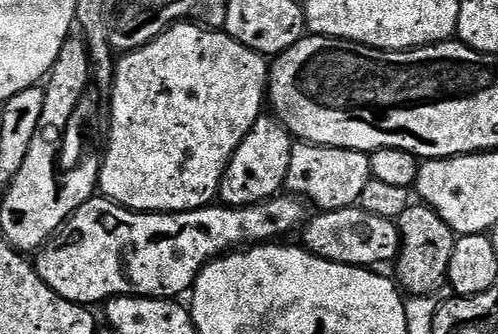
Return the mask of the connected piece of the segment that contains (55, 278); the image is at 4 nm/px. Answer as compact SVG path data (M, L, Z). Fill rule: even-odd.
M279 192L273 198L265 198L263 202L257 202L255 206L223 206L221 204L211 204L204 206L200 210L184 210L180 214L160 214L157 212L139 212L137 210L129 210L123 206L118 206L109 198L95 196L88 199L74 215L61 226L57 234L37 251L36 254L36 269L38 275L44 280L44 284L48 284L48 288L52 288L52 292L56 292L64 300L75 302L78 306L87 308L93 307L93 302L105 304L110 298L120 297L122 295L138 295L140 297L150 298L169 298L177 299L182 294L185 295L187 291L193 287L195 280L198 279L198 274L215 258L221 258L231 252L237 251L239 248L249 248L259 244L270 244L275 240L282 240L285 234L290 234L294 229L305 227L308 222L308 206L303 199L299 198L297 194L289 192Z

